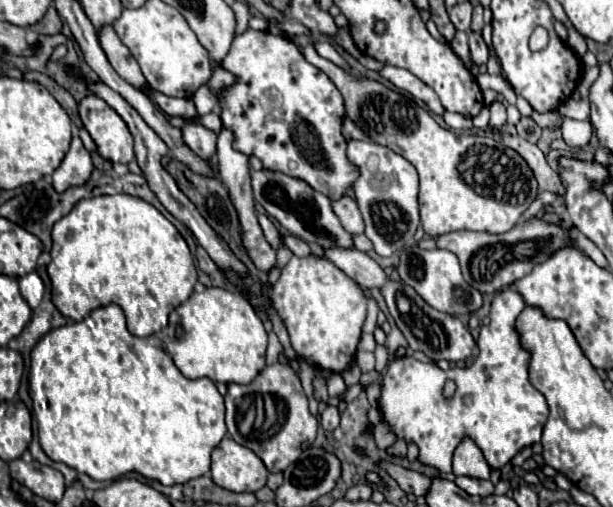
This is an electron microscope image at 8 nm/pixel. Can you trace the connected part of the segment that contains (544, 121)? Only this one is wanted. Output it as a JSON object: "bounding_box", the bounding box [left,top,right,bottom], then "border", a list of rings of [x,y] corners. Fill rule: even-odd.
{"bounding_box":[531,111,561,129],"border":[[[533,111],[533,115],[531,115],[533,119],[535,119],[535,123],[539,125],[539,127],[543,127],[543,129],[549,129],[549,127],[557,127],[559,123],[561,123],[561,119],[559,119],[559,113],[555,111],[555,113],[535,113]]]}

